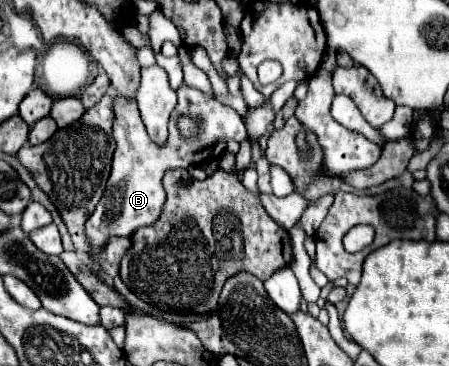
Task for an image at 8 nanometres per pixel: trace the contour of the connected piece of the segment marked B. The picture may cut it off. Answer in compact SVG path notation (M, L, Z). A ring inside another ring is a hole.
M182 83L176 93L178 93L178 105L174 107L174 113L170 117L166 145L158 145L148 139L144 123L138 113L138 105L132 97L112 95L114 141L116 141L116 151L112 157L112 171L108 177L108 187L106 187L98 207L86 221L86 235L94 249L100 249L102 245L106 245L106 241L112 235L130 237L138 227L152 225L160 217L162 205L166 201L164 187L162 187L162 175L168 169L190 167L190 165L198 165L200 161L206 161L206 159L216 159L224 153L228 139L234 139L238 143L246 139L246 127L244 127L240 115L232 107L222 105L212 95L206 95L194 87L188 87L186 83ZM180 115L200 118L204 133L200 133L192 141L180 139L180 133L176 129L176 119Z

